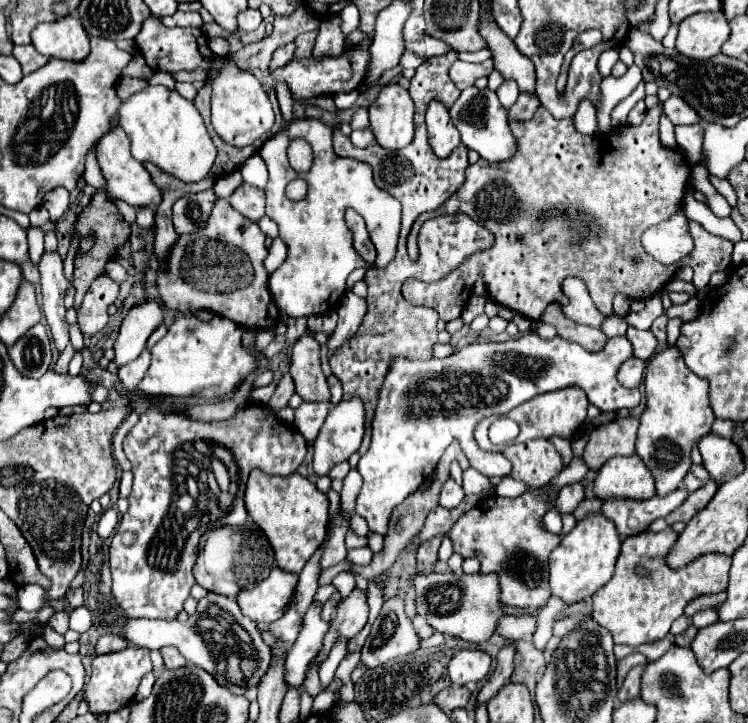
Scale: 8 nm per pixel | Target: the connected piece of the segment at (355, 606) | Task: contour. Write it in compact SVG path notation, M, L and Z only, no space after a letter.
M354 588L336 608L336 614L334 618L330 620L330 630L326 632L324 636L324 646L320 648L320 652L316 654L316 658L310 662L308 670L312 666L320 666L330 650L334 648L334 644L338 642L338 638L346 638L350 640L352 636L356 636L364 624L366 624L366 618L368 618L368 606L366 606L366 594L358 588Z

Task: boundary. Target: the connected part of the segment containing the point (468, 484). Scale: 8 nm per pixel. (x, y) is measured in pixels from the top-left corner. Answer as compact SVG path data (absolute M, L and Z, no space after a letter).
M468 468L464 472L464 484L462 484L462 488L464 488L466 496L472 496L472 494L474 496L486 496L488 490L494 490L492 482L484 474L476 472L474 468Z

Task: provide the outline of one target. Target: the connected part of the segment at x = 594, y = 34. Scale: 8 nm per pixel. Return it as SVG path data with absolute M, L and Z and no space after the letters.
M586 30L585 32L582 32L582 34L578 34L578 36L576 36L576 40L574 40L572 48L568 50L568 54L564 56L564 62L562 62L562 70L560 70L560 74L557 79L558 92L562 92L562 90L564 90L564 86L566 86L566 74L568 74L572 58L574 58L580 50L592 48L592 46L599 44L601 41L602 33L599 30Z

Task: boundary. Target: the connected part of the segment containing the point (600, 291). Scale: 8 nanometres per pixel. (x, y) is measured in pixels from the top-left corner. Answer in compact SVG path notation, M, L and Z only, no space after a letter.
M660 104L650 110L646 120L640 126L622 126L618 132L608 134L580 134L574 128L574 118L554 118L548 110L538 108L536 114L526 122L510 122L512 132L520 142L520 150L512 162L490 164L482 158L476 164L470 164L466 170L464 186L444 202L446 214L464 212L472 220L484 224L494 236L496 242L490 250L472 256L468 262L458 266L452 274L436 284L422 284L406 280L402 294L408 302L418 306L430 306L438 310L440 318L450 322L460 316L474 280L480 276L488 286L488 296L528 320L538 320L548 304L558 302L566 304L566 296L560 290L560 282L566 276L578 276L586 282L592 302L602 314L612 314L614 294L620 292L632 300L644 300L662 290L676 274L680 266L692 266L694 278L692 284L696 290L706 290L710 276L718 270L726 270L732 262L732 242L712 236L699 223L689 221L689 232L694 241L692 252L676 264L662 264L644 252L640 236L646 228L672 218L682 206L682 188L686 194L690 168L686 158L672 148L664 148L658 138L658 118Z

